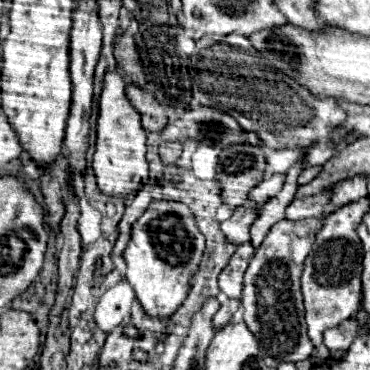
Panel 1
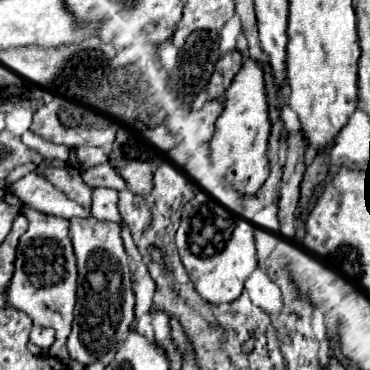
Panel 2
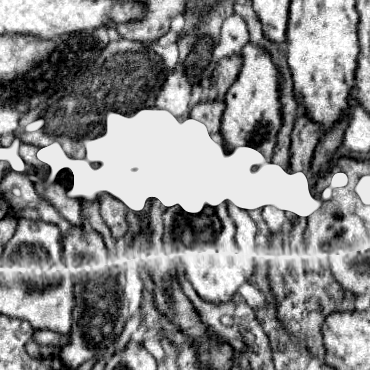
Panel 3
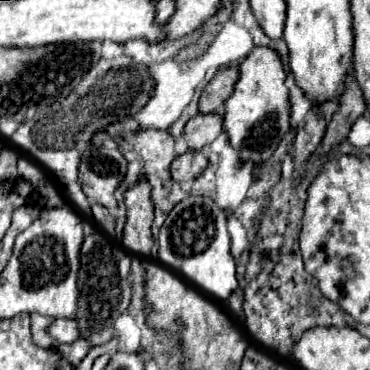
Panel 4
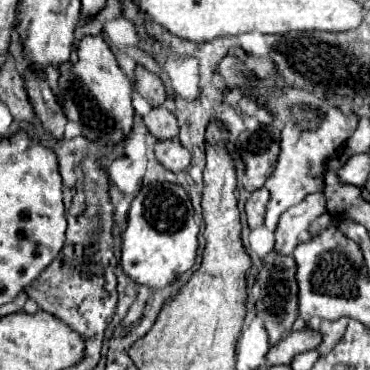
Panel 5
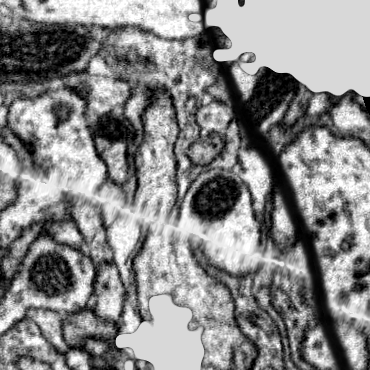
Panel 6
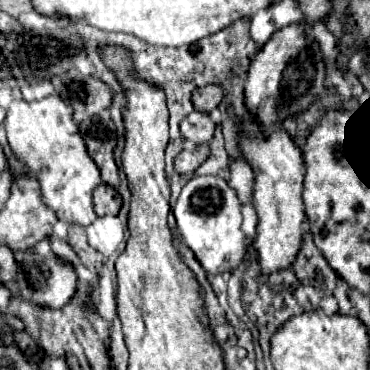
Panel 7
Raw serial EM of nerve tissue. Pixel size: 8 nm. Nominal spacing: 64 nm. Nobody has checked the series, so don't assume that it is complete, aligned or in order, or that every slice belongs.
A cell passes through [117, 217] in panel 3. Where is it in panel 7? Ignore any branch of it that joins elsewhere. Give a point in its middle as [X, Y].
[107, 201]

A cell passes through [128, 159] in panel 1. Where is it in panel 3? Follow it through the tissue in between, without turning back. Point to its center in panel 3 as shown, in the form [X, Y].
[254, 115]

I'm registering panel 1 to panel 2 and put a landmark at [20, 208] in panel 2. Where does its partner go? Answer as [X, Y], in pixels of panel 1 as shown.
[358, 211]

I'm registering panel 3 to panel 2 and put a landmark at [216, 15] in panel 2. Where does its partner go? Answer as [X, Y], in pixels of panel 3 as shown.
[219, 13]

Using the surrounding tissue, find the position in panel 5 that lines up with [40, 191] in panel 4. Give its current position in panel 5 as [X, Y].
[340, 204]

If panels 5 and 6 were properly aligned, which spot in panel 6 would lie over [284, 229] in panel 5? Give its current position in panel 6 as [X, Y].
[100, 228]

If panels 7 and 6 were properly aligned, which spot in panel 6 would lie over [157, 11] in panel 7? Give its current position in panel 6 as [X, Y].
[164, 4]

